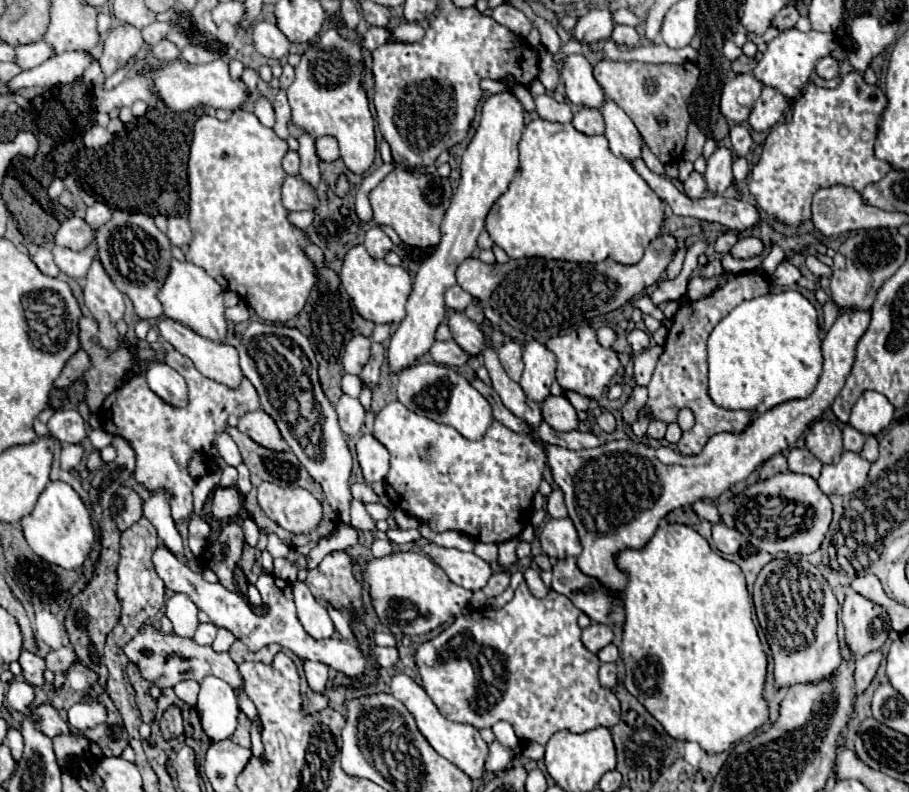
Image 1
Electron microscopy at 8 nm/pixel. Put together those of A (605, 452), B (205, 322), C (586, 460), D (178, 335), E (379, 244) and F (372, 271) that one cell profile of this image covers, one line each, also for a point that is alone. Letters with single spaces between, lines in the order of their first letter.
A C
B
D
E
F

